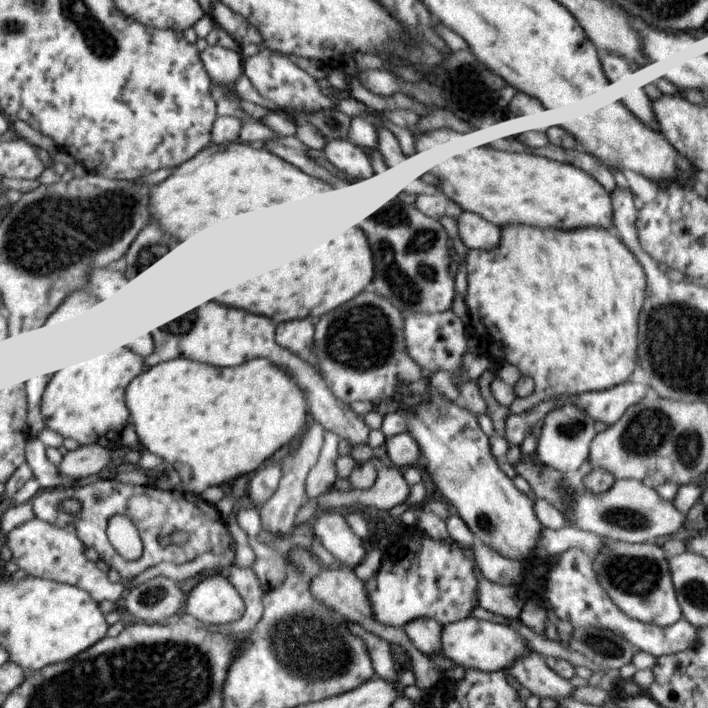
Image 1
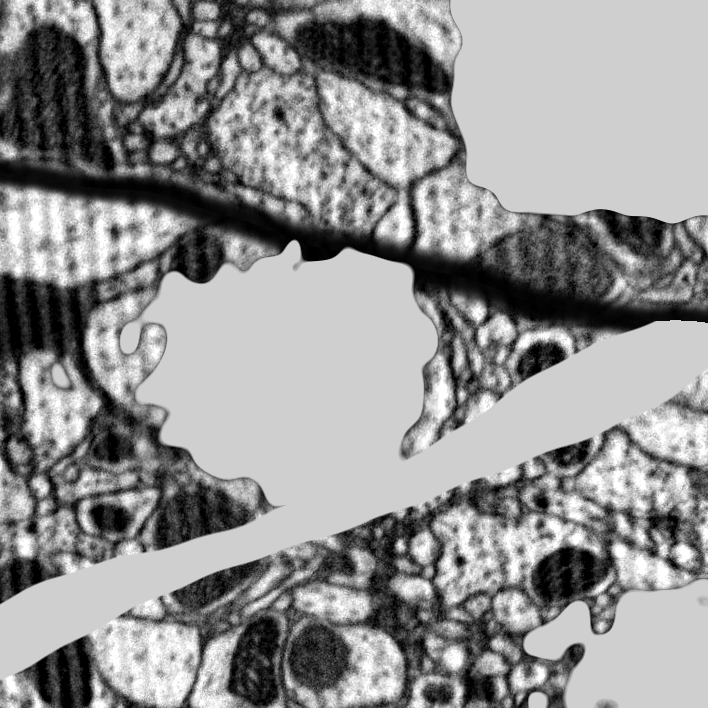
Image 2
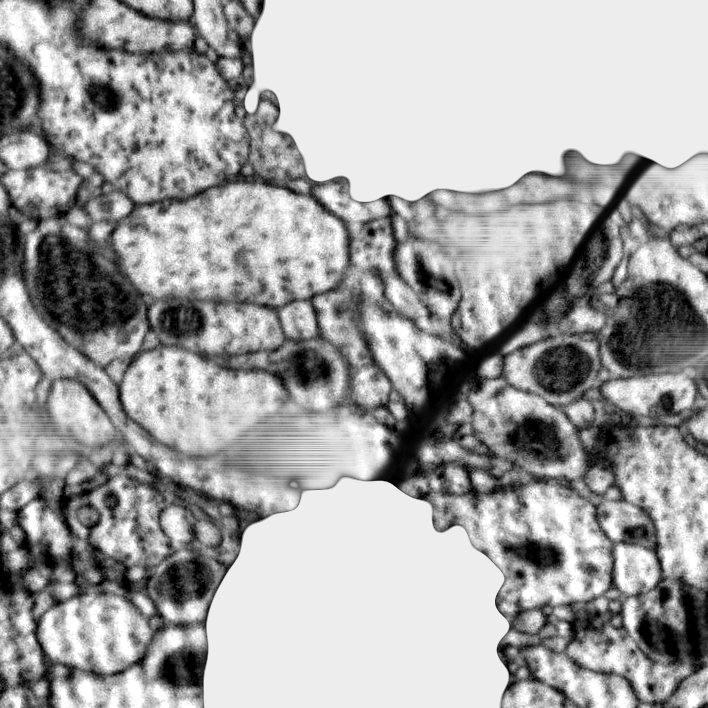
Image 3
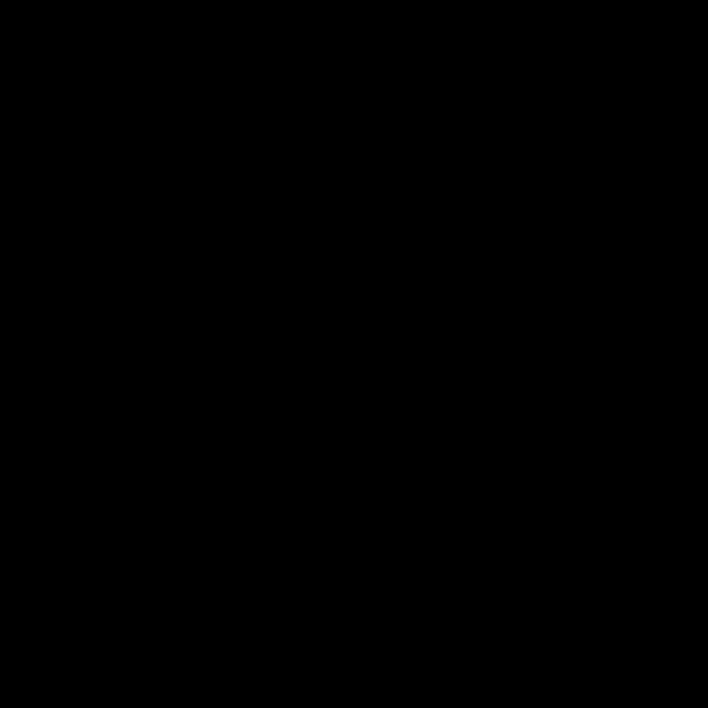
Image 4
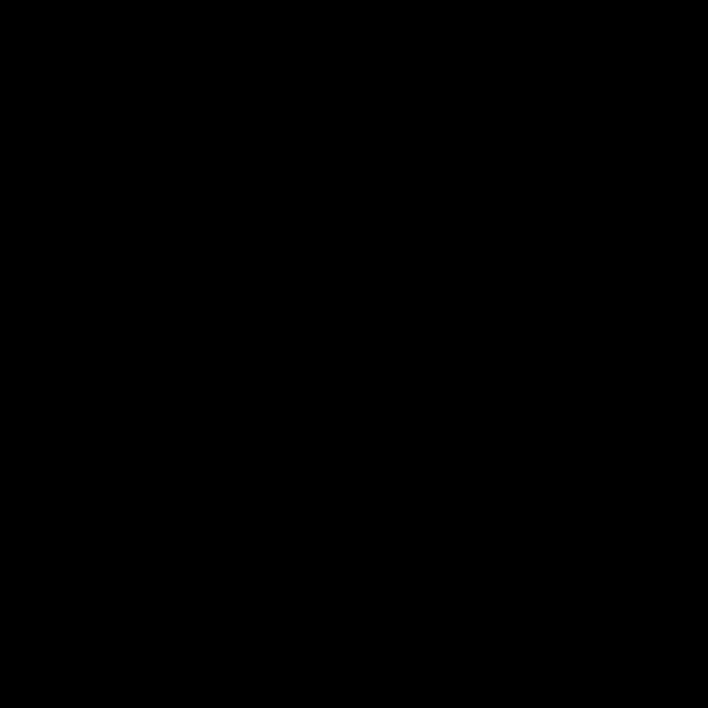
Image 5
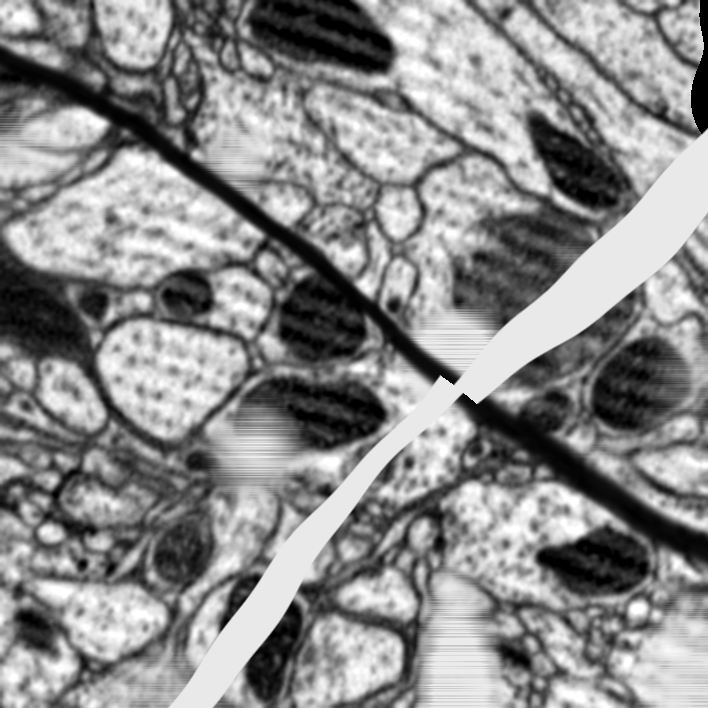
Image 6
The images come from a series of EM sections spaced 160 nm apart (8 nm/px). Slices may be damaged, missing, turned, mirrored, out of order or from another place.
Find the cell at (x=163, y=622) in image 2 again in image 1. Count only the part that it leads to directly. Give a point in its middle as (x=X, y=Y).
(x=41, y=622)

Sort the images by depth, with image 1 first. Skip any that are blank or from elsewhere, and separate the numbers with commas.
1, 3, 6, 2

